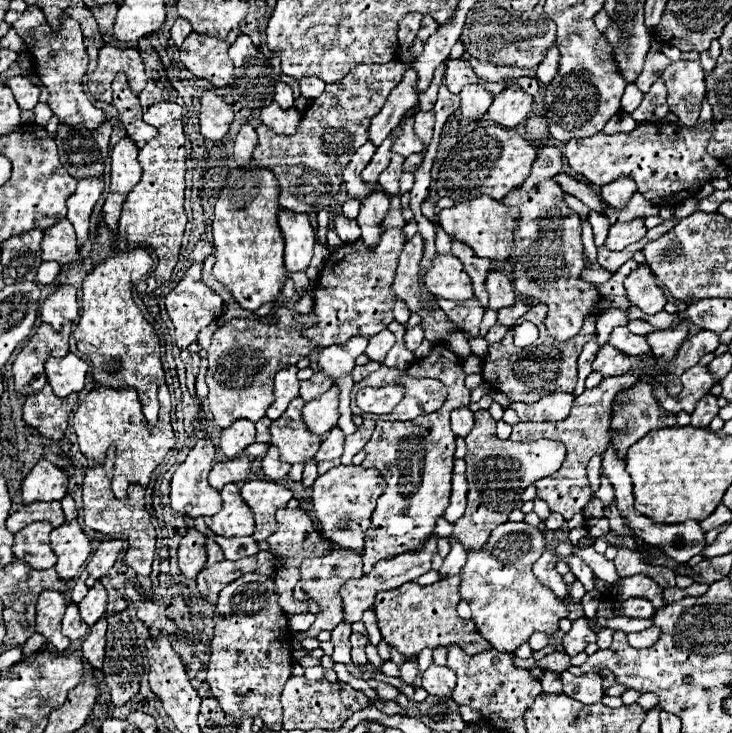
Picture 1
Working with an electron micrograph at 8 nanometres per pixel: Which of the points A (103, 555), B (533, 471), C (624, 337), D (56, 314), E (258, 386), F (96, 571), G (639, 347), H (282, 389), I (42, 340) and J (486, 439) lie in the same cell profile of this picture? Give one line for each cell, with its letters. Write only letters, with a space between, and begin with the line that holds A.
A F
B J
C G
D
E
H
I

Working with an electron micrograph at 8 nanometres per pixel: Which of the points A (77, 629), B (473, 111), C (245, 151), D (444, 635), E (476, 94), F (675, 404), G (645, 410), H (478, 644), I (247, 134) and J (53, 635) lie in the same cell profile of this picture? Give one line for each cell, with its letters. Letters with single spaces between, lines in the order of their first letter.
A
B E
C I
D H
F
G
J

